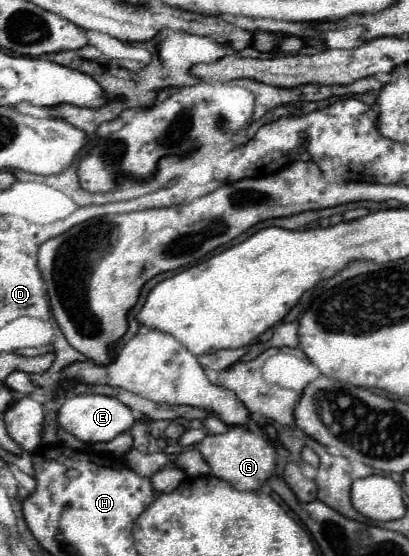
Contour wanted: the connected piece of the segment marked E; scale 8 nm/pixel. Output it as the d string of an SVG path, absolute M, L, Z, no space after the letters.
M86 393L86 395L74 395L68 397L64 401L64 405L58 411L58 425L62 429L66 429L70 435L74 435L76 439L84 441L84 443L98 443L98 441L112 441L116 435L120 435L122 431L130 429L134 425L134 415L132 411L120 403L114 397L106 397L106 395L94 395L94 393Z

